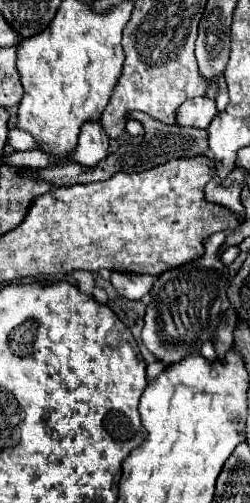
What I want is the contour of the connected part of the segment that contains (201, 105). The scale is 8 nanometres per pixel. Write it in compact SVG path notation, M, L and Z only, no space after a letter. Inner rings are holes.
M205 96L201 98L191 98L183 102L175 110L175 120L179 126L195 126L195 128L207 128L209 122L215 118L217 108L215 100L209 100Z

